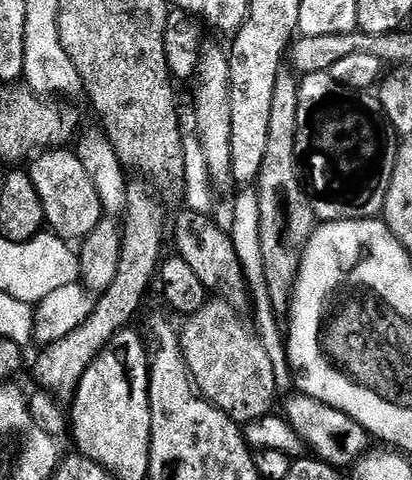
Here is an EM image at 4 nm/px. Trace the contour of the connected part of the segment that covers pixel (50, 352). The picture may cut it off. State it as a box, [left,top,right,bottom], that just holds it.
[33,180,165,395]

